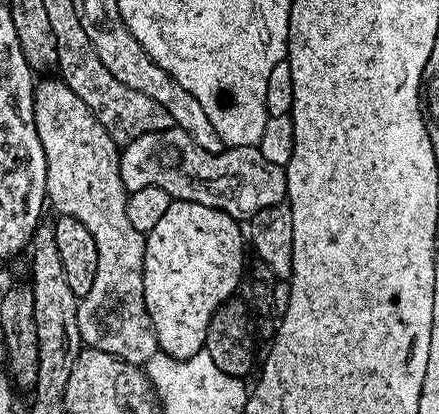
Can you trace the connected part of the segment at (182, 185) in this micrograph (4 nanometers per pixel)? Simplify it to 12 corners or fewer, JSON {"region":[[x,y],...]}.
{"region":[[185,130],[120,151],[128,193],[243,222],[287,198],[287,170],[257,146],[201,150]]}

